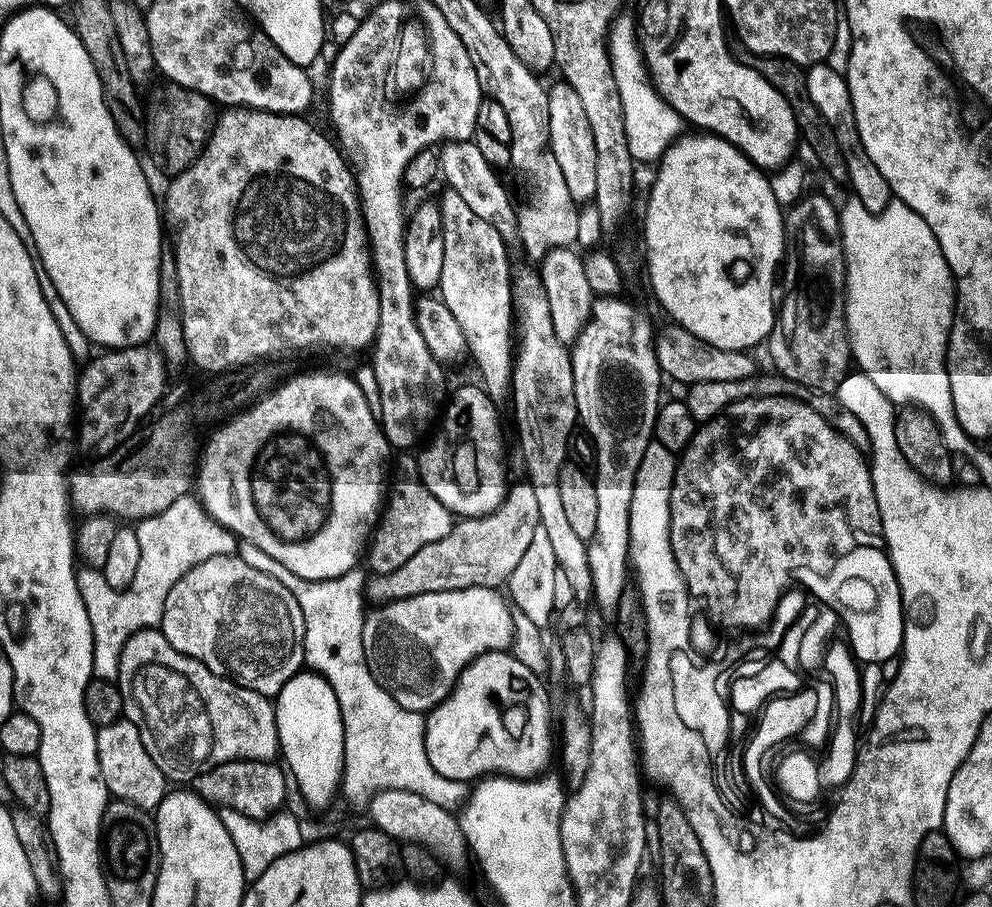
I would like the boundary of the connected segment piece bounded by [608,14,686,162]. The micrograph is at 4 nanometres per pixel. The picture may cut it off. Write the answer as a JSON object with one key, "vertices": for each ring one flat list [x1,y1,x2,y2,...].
{"vertices":[[628,14,617,16,608,36,608,57,612,60,614,82,618,82,618,94,622,98,624,115,622,138,628,143,632,160,656,162,671,144,676,143,681,133,685,131,686,122,652,87,635,39,637,27,637,21,633,17,631,20]]}

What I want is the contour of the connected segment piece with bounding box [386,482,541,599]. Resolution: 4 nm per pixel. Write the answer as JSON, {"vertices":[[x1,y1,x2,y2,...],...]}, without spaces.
{"vertices":[[529,482,507,489,504,500,484,516,459,519,438,542,430,542,414,554,398,570,386,578,388,596,400,599,427,592,461,592,467,588,495,588,507,585,514,566,526,554,534,538,534,530,541,527,538,500,541,493]]}

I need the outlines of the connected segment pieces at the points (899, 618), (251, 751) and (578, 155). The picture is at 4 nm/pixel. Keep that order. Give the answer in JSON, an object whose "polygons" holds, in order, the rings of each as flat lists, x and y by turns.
{"polygons":[[[857,538,850,552,838,558,836,572,810,572,798,574,804,582,828,582,822,586,822,594,832,596,830,600,846,610,848,620,848,644,858,644,858,652,864,652,865,667,876,672,876,684,880,684,880,664,884,664,884,656,892,656,892,652,902,652,904,643,904,609,900,606,900,584,896,581,896,572,892,569,892,562,888,559,884,548,875,548]],[[221,679,220,716,218,712,218,743,220,748,216,756,222,762,231,760,267,760,275,761,278,756,276,738,276,717,273,709,266,705,265,697,254,690,246,690,233,680]],[[557,82,548,88,548,142,552,145,552,158,556,161,558,170,562,170,562,182,566,184,566,190,570,190,570,198,577,202,591,201,596,194,596,151,594,142,597,133,586,120,586,110,582,108,582,101,574,90,563,82]]]}

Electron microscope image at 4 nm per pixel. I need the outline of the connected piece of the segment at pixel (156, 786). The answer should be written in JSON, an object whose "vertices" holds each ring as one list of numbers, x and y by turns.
{"vertices":[[121,718,112,725,99,729,96,734,96,753,100,776,109,793,117,800,134,802,134,806,138,806,144,812,155,813,162,798,170,791,170,782,164,777,162,770,158,770,158,762,150,758,138,726]]}

